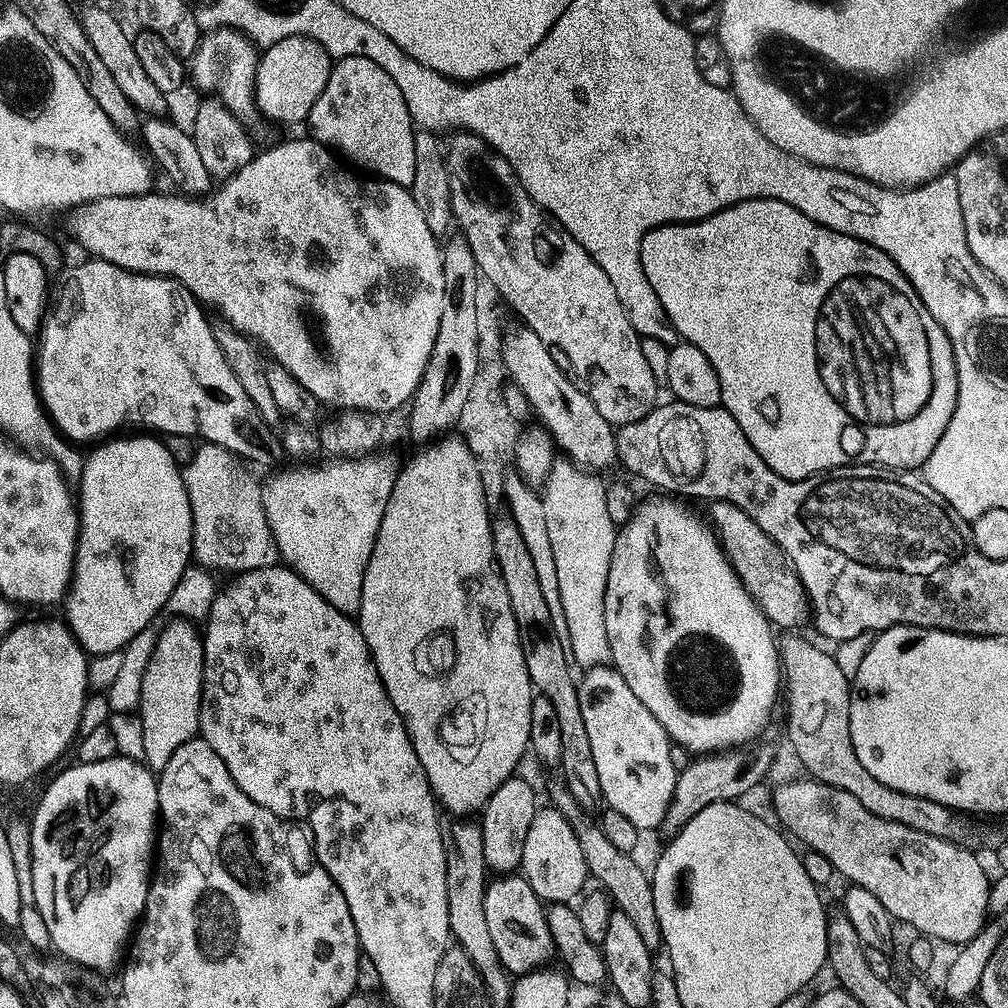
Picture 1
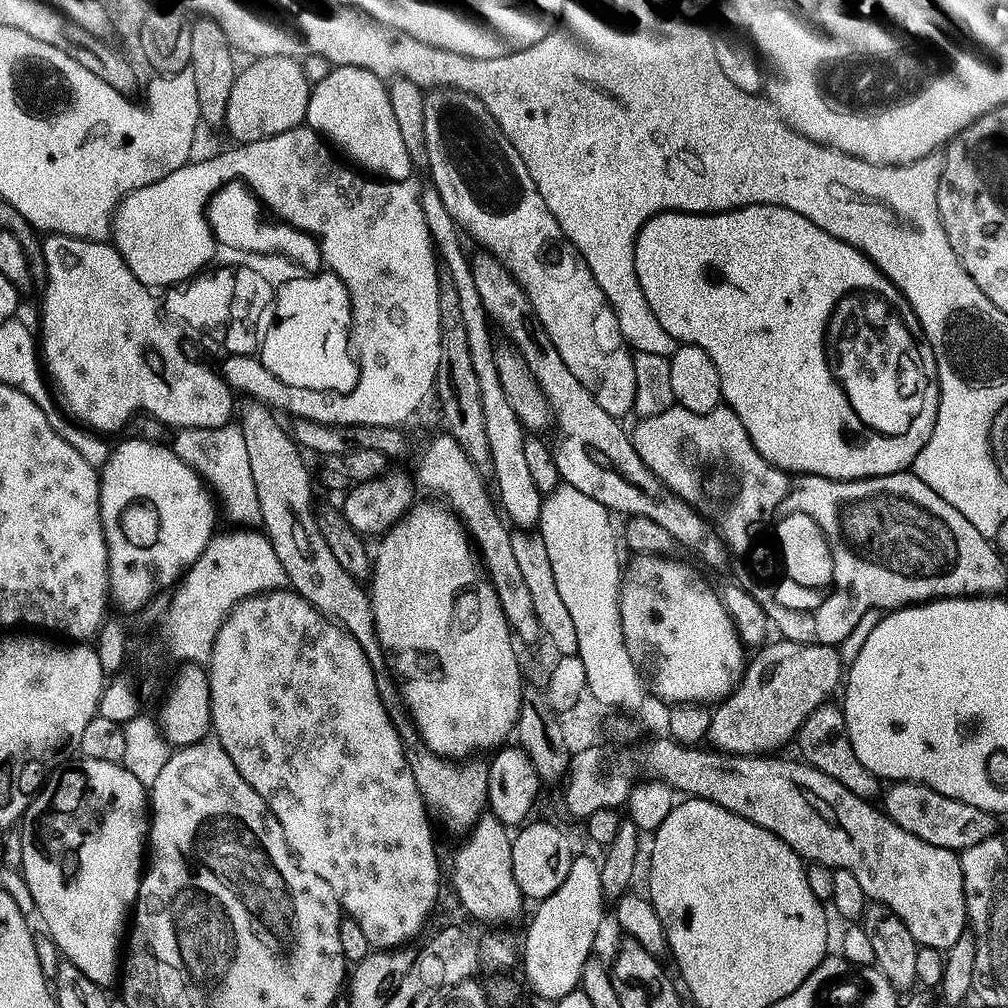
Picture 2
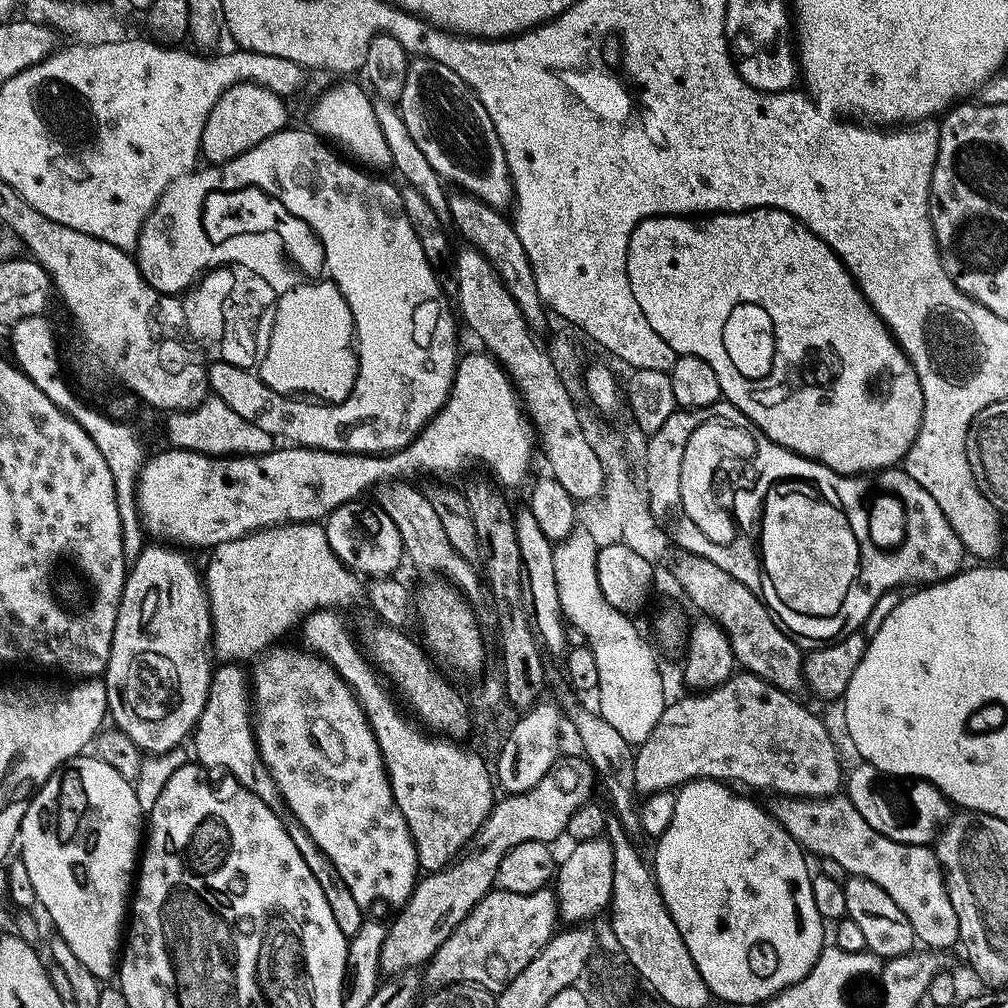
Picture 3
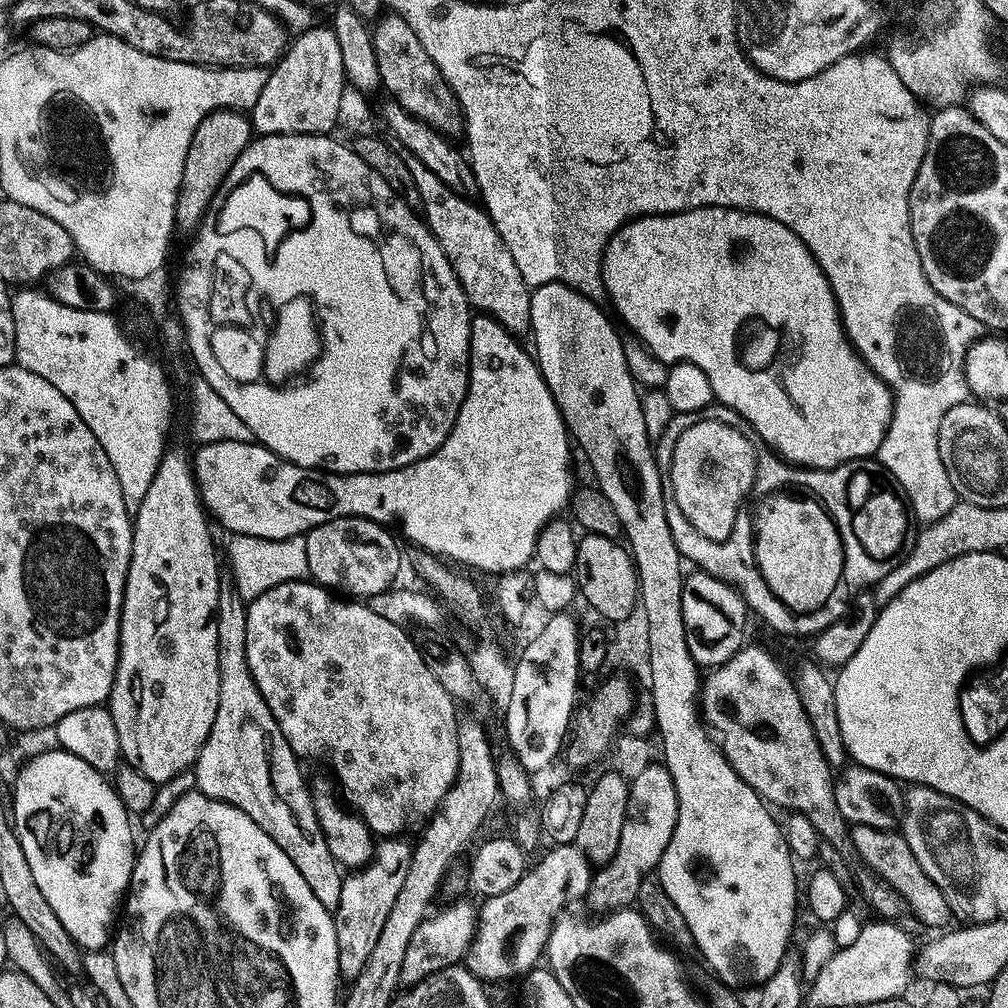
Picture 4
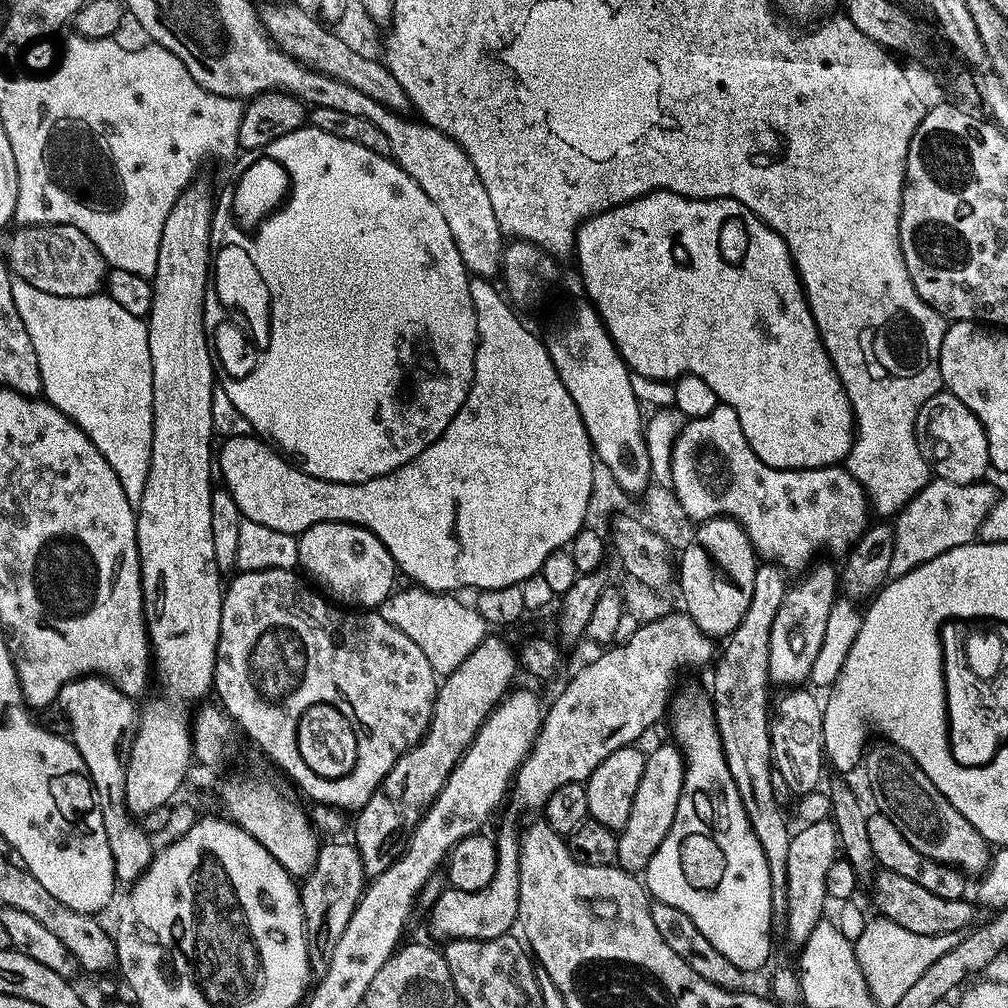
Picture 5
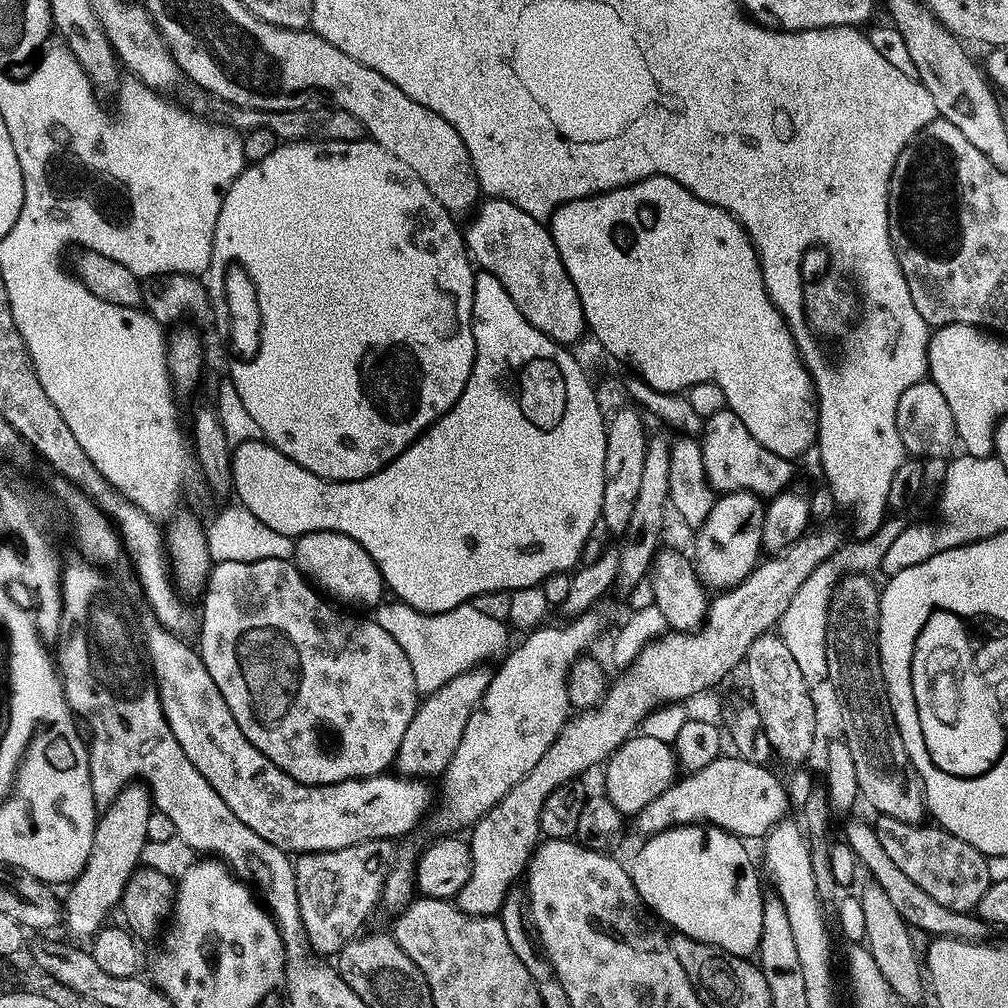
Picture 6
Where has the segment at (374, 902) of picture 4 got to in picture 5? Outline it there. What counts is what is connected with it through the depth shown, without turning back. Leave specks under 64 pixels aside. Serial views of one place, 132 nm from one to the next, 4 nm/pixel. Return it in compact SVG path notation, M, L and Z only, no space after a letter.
M488 634L462 666L439 681L424 739L400 756L378 790L357 813L352 840L362 858L365 875L373 878L384 873L404 852L408 837L441 792L454 766L464 757L476 732L513 687L516 670L517 649L512 649L502 637Z

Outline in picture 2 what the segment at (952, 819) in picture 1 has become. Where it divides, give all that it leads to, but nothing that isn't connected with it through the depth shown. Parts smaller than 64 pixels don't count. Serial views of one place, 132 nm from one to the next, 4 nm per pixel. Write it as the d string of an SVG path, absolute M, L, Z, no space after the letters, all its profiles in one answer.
M826 702L822 707L816 708L814 714L810 714L810 718L806 718L806 722L800 728L799 740L801 752L799 755L802 757L803 763L809 764L811 768L822 770L822 774L830 774L830 778L834 778L834 782L842 782L842 786L846 786L846 790L850 790L850 794L871 801L872 795L876 791L878 791L877 793L881 791L881 781L870 770L866 770L866 766L862 766L862 762L858 762L858 758L854 754L854 746L850 746L843 707L836 705L835 708L832 702Z

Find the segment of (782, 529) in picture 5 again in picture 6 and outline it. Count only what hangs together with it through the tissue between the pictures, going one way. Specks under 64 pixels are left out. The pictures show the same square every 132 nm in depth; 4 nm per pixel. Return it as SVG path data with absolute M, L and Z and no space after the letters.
M728 407L705 419L699 442L708 485L717 493L748 491L761 498L771 498L793 483L793 461L766 450L766 446L746 430L742 418Z

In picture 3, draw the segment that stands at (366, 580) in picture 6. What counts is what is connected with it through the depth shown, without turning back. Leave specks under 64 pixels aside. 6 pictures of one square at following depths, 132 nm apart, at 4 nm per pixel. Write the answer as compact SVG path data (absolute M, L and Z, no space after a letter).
M353 502L338 506L323 521L324 537L330 550L350 572L364 578L392 576L405 559L398 526L380 508L371 503Z

